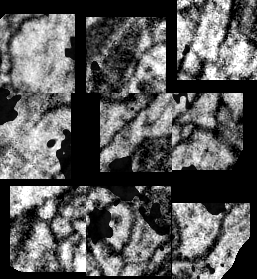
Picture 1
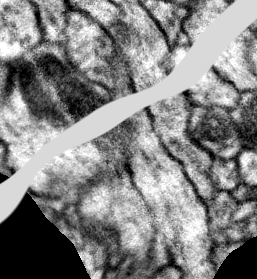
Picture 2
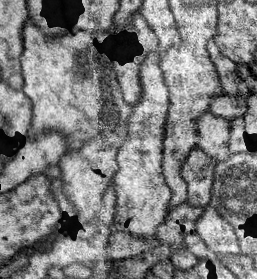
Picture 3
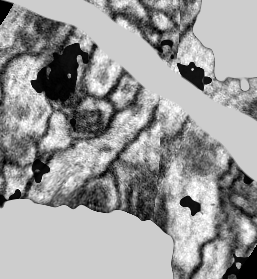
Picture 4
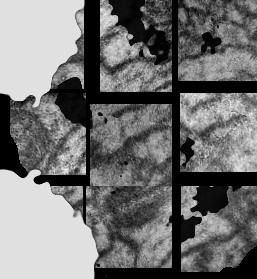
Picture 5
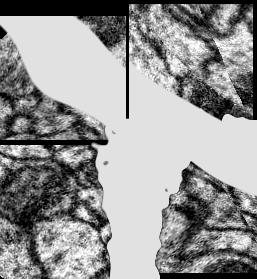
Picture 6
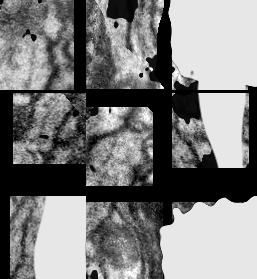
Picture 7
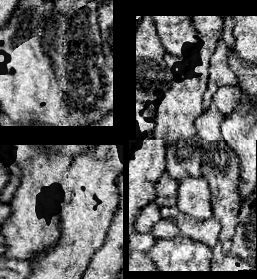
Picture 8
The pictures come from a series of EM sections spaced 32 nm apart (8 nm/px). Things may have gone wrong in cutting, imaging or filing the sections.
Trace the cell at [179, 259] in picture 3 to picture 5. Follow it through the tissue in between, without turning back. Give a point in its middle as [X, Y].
[232, 12]

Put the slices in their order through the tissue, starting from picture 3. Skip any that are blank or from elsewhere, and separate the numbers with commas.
3, 6, 5, 2, 1, 4, 8, 7

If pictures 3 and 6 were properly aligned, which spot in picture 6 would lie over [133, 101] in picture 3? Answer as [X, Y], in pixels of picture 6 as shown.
[193, 177]

